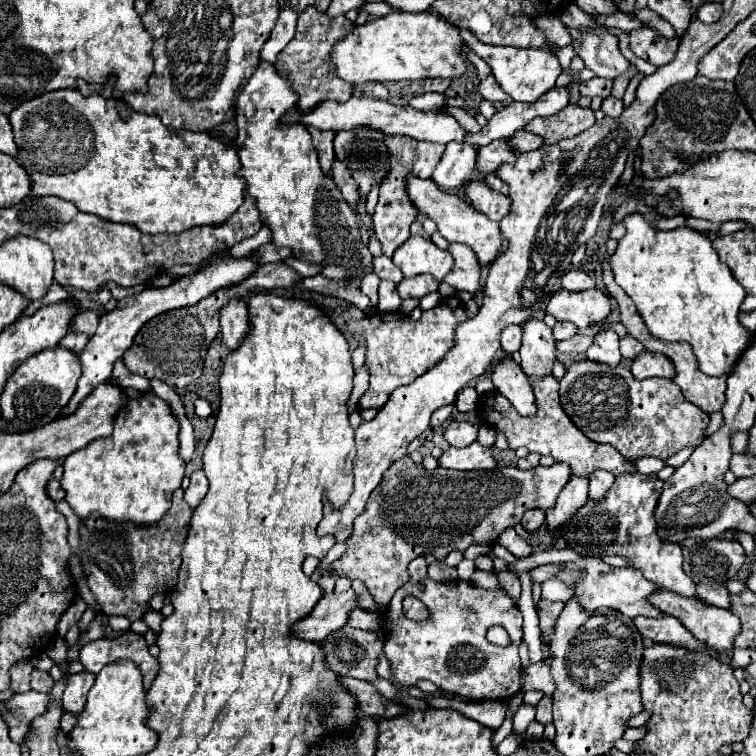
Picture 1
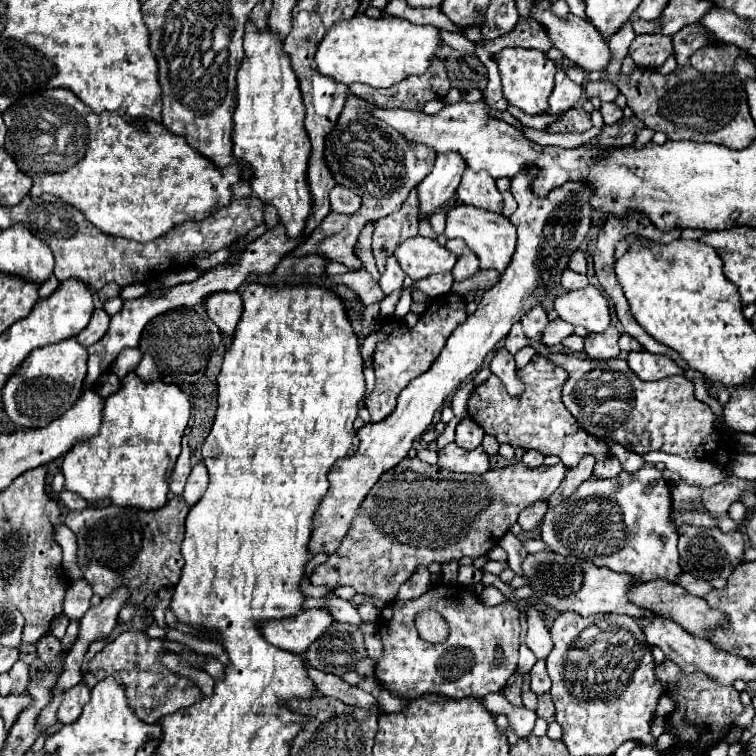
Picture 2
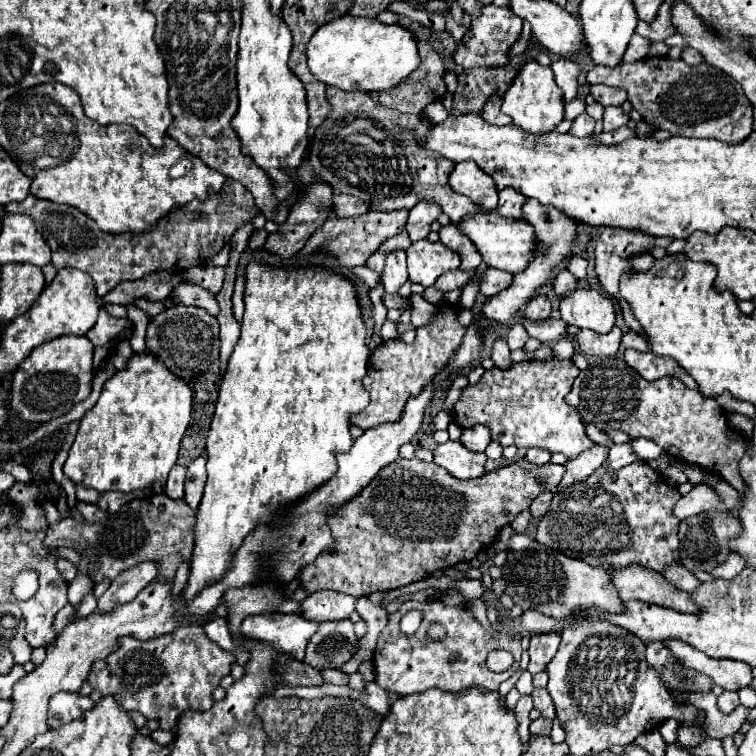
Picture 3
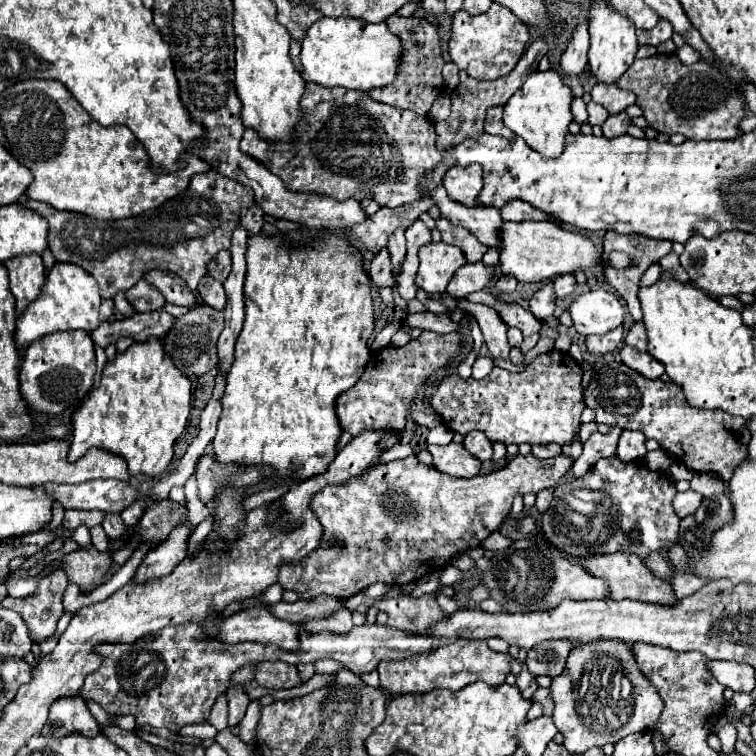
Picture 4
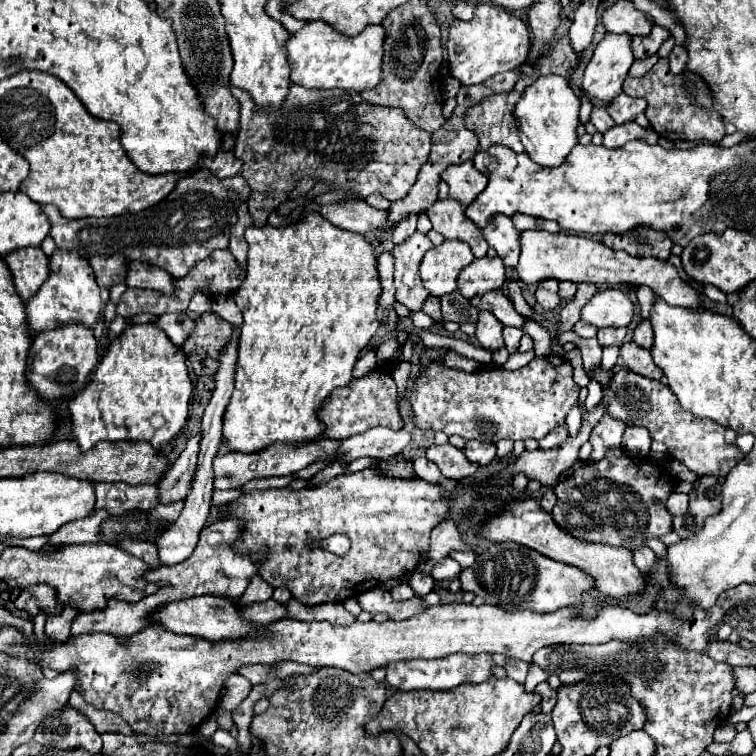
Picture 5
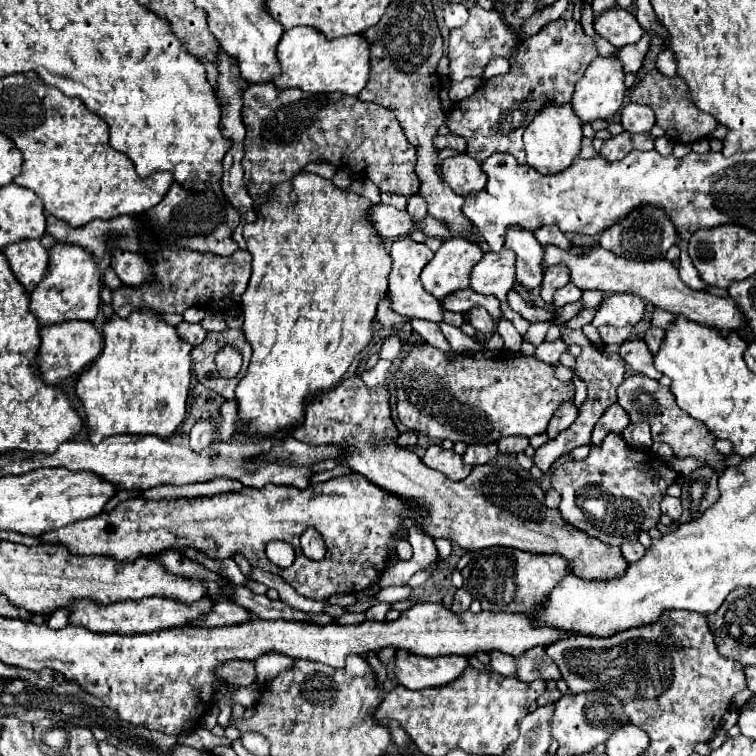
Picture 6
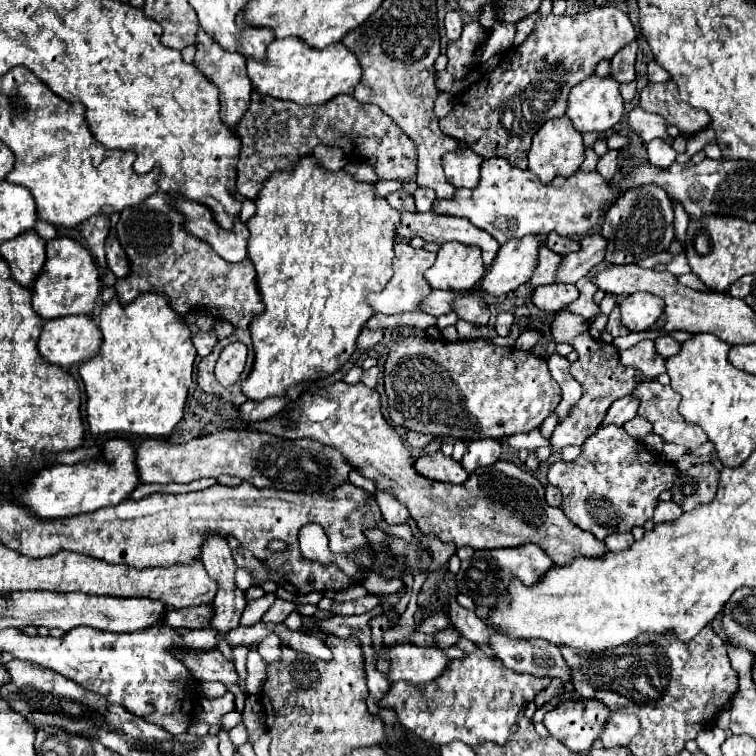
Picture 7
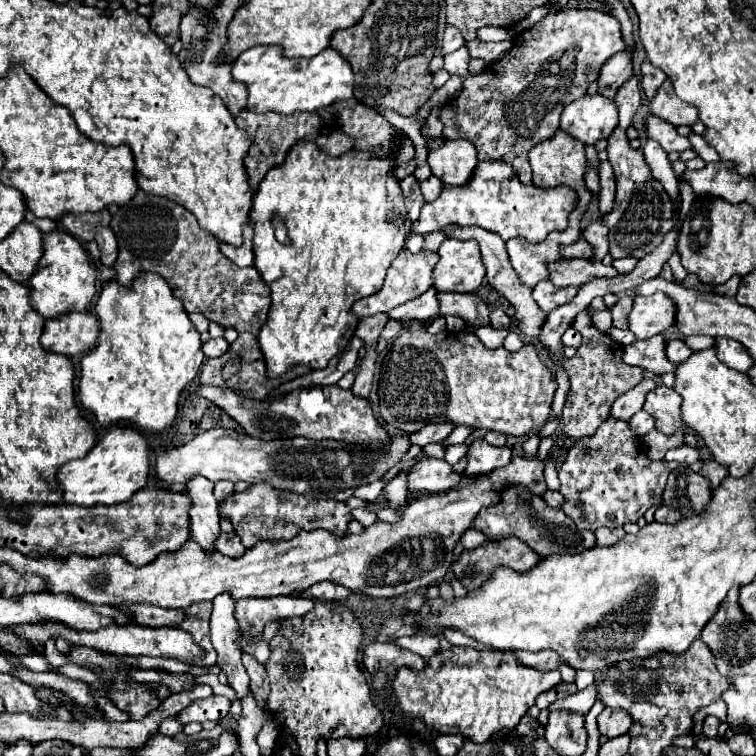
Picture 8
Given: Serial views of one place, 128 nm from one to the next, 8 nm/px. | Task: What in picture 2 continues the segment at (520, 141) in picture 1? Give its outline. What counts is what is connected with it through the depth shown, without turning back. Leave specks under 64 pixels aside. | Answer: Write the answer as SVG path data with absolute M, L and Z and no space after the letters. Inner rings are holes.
M590 128L588 132L582 134L550 134L546 130L542 130L540 134L540 144L552 144L552 146L562 146L562 148L576 148L582 144L588 144L594 134L598 134L600 128Z

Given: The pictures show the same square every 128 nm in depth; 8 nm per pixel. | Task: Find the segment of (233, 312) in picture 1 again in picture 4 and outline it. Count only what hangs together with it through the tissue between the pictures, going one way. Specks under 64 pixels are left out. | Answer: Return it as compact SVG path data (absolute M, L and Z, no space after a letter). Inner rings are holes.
M150 270L146 274L146 280L156 284L156 288L164 294L166 302L176 306L188 306L188 308L196 306L196 292L190 290L180 276L164 270Z

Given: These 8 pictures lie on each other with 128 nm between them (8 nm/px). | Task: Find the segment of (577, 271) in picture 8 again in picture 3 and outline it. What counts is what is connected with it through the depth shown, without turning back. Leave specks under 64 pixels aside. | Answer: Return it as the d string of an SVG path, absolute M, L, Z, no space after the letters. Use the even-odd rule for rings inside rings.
M332 86L328 88L328 102L332 104L332 112L314 134L310 162L302 162L298 168L300 184L308 184L312 176L320 176L332 184L334 194L352 194L370 204L370 210L380 212L410 210L418 200L434 200L454 224L464 214L480 212L470 198L448 188L448 176L454 164L416 142L414 134L428 130L426 116L382 110L366 92L346 92ZM418 122L424 122L424 130L418 128Z

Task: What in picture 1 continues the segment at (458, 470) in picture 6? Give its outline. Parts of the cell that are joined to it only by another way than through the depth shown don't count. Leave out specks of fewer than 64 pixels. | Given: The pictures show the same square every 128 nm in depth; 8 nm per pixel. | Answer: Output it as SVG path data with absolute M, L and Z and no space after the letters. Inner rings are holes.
M474 442L466 448L448 448L440 456L440 466L454 470L492 470L496 468L496 460L492 450Z

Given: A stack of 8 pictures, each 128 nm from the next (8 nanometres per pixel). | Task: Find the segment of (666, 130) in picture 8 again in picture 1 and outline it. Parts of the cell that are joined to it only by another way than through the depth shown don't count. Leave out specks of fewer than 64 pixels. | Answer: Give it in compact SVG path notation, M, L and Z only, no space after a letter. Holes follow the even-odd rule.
M590 78L586 82L580 82L580 94L582 96L600 96L600 98L606 98L610 96L610 90L612 90L612 82L608 82L608 78Z

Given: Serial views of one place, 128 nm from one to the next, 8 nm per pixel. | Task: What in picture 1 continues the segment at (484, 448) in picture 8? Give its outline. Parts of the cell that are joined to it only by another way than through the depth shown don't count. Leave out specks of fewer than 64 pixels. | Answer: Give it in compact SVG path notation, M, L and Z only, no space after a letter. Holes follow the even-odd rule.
M452 420L446 430L444 430L444 438L450 446L456 446L456 448L464 448L464 446L470 446L474 440L476 440L476 434L478 434L478 426L476 424L470 424L470 422L458 422L458 420Z

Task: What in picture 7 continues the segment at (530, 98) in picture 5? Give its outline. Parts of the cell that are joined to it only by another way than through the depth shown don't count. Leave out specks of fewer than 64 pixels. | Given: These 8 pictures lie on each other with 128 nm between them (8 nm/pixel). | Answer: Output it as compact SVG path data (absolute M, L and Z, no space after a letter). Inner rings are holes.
M568 116L548 120L532 138L532 146L528 152L528 170L532 170L544 184L552 182L554 176L572 176L584 160L584 144L582 134L574 130L572 120Z

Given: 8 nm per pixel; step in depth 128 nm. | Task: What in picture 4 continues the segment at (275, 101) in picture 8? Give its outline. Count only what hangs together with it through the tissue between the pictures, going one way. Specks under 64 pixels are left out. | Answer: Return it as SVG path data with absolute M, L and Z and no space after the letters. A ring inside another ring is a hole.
M322 18L310 26L302 40L300 62L306 82L316 82L328 88L342 86L346 90L370 92L378 86L394 82L404 58L402 40L390 32L386 22L368 24L356 18Z

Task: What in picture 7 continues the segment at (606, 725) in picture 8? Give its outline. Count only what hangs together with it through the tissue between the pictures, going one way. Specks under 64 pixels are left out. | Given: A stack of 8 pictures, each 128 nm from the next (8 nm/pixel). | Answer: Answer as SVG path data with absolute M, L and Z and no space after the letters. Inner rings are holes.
M614 712L612 718L608 720L608 726L604 728L604 734L600 740L604 742L604 748L618 748L618 746L628 748L632 738L638 732L640 732L640 722L636 716Z

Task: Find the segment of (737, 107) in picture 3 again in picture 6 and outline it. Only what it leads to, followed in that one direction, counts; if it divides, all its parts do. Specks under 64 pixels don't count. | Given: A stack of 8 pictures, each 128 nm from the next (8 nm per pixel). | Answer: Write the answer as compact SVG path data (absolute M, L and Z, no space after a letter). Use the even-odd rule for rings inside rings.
M650 70L640 82L638 86L630 88L630 100L631 102L638 102L638 104L648 104L654 114L656 114L656 124L666 132L666 136L672 140L672 142L696 142L700 138L708 138L718 122L714 116L702 112L690 98L690 88L688 84L680 78L680 76L674 76L674 78L666 78L664 74L660 74L660 70Z

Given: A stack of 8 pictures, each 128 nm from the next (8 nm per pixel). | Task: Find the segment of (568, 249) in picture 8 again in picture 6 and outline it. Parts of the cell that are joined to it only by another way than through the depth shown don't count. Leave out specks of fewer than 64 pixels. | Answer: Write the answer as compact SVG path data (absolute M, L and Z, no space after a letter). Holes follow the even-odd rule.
M542 226L538 230L532 232L534 238L540 242L540 244L556 244L556 246L562 246L562 248L570 248L570 240L560 232L558 226Z

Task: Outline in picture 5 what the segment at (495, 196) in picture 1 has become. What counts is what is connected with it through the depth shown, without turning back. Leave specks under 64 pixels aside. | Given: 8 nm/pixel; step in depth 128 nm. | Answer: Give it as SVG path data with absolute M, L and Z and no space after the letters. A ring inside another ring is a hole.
M470 160L458 166L448 166L442 174L442 180L450 186L450 198L458 200L462 206L468 206L488 182L484 174L474 170Z

